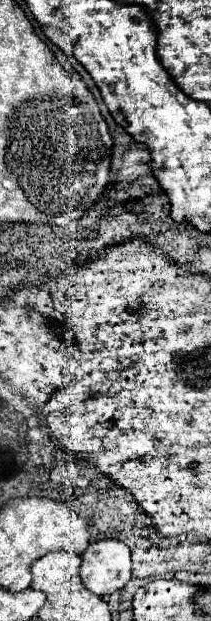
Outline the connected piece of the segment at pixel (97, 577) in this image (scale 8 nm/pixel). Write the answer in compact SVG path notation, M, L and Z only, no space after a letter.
M103 538L89 544L81 560L83 584L101 598L111 596L131 580L131 554L119 540Z

